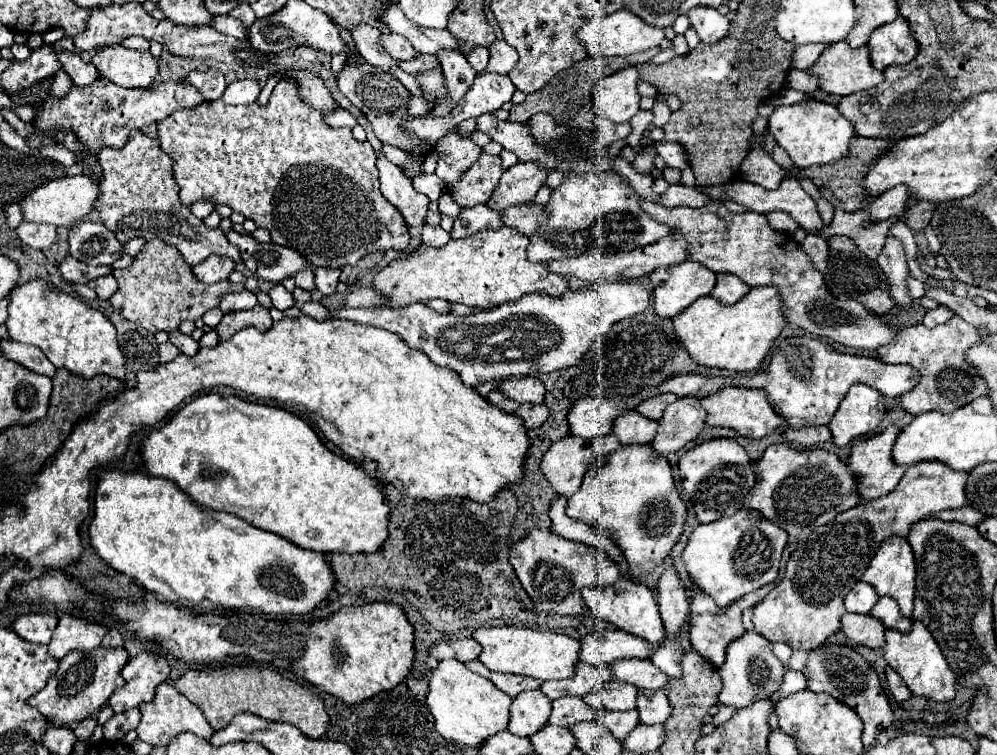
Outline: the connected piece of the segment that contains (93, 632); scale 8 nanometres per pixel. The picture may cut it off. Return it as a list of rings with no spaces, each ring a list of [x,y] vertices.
[[[65,614],[61,616],[53,632],[53,638],[49,642],[49,656],[55,660],[63,660],[73,650],[91,652],[99,648],[105,634],[107,634],[107,628],[103,628],[101,624],[91,624],[83,618]]]

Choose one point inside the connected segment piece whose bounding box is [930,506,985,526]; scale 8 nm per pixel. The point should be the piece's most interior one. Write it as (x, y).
(967, 515)

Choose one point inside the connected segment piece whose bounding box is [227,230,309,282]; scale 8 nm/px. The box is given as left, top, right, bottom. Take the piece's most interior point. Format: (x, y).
(269, 261)

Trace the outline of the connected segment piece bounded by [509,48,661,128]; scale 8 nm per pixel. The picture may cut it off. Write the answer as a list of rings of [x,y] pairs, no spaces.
[[[651,48],[645,52],[637,52],[631,56],[615,56],[615,58],[593,58],[587,56],[581,62],[575,62],[571,68],[559,72],[543,90],[529,94],[525,98],[525,102],[515,104],[509,112],[509,120],[511,122],[525,122],[529,116],[533,116],[535,112],[551,112],[555,114],[555,120],[559,120],[559,124],[567,124],[571,128],[593,128],[593,98],[591,98],[591,90],[593,86],[603,80],[605,76],[627,68],[627,66],[635,66],[641,62],[649,62],[653,56],[657,56],[661,52],[661,48]]]

